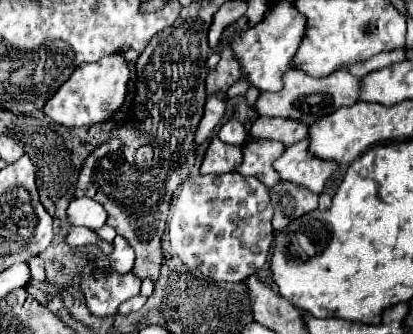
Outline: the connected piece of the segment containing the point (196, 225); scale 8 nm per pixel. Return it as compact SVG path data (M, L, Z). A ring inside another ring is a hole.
M227 172L219 176L189 176L179 190L169 218L173 252L193 270L213 280L243 282L263 268L273 248L273 206L269 190L253 176Z

